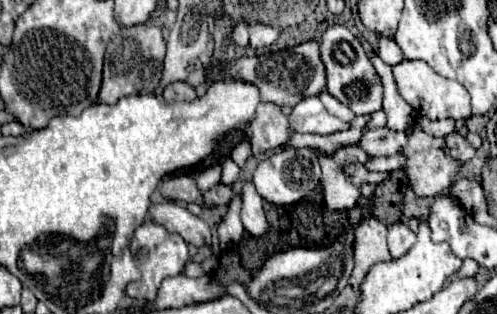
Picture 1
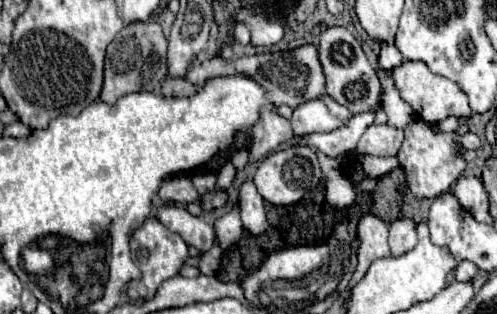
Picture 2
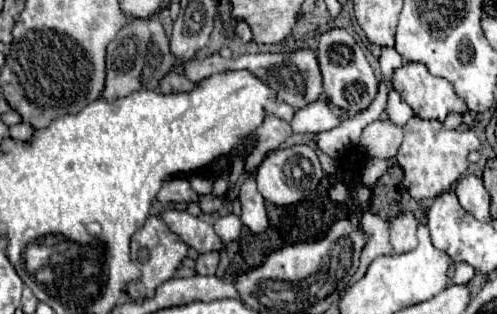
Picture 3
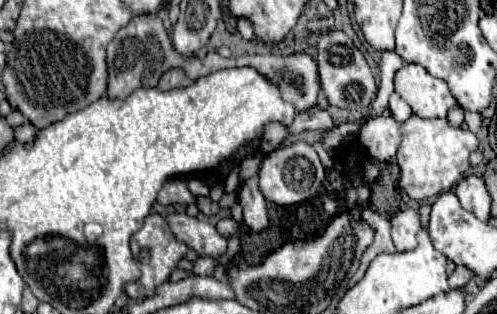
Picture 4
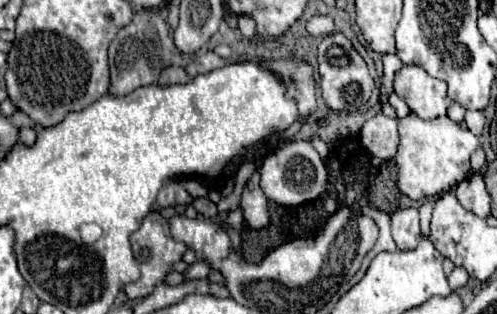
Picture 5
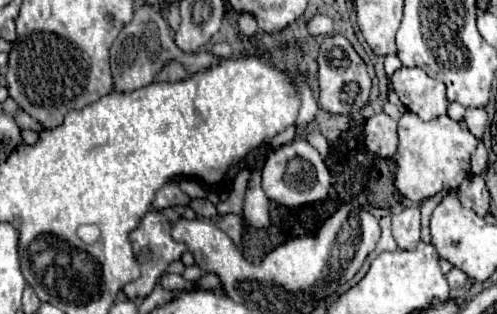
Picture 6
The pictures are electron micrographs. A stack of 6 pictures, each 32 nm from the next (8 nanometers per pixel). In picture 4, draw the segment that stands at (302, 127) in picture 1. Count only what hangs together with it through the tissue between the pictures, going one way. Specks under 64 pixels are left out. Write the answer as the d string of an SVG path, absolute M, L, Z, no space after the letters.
M312 106L304 112L296 114L296 120L290 126L292 134L304 132L304 130L330 130L334 126L334 120L326 108Z

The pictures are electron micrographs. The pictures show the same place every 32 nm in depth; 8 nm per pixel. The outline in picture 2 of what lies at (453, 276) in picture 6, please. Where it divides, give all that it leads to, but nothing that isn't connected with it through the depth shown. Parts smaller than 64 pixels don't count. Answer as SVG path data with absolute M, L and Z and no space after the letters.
M462 260L460 266L458 266L456 272L454 272L454 278L466 282L466 280L472 280L472 278L476 276L476 272L478 272L476 264L472 264L472 262L468 262L468 260Z

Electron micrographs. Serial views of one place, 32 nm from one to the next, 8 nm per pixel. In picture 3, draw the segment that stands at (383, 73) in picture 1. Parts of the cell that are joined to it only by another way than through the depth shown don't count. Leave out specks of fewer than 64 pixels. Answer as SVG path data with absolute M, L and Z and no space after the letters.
M394 88L388 92L386 114L388 114L388 120L392 120L392 124L396 124L396 126L404 126L414 116L412 108L400 98L400 94Z

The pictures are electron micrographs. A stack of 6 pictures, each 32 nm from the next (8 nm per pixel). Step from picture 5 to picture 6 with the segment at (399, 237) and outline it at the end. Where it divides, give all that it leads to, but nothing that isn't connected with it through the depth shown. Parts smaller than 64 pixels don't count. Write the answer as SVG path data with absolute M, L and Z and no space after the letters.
M404 208L394 214L392 236L400 250L414 250L420 242L420 208Z

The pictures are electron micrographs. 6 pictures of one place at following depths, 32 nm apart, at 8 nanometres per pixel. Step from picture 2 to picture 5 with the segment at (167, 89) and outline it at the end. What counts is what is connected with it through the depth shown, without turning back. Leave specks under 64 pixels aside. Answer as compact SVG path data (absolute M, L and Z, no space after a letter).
M170 66L170 68L166 68L166 70L160 74L158 84L160 84L160 86L172 86L172 84L186 84L188 80L192 80L192 78L184 72L184 68Z

